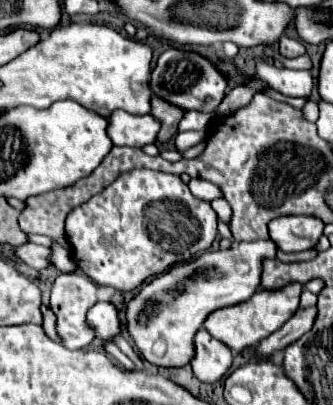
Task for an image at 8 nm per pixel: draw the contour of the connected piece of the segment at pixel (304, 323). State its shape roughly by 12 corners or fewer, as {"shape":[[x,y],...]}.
{"shape":[[315,306],[297,310],[277,332],[261,340],[255,358],[269,360],[297,342],[315,320]]}

